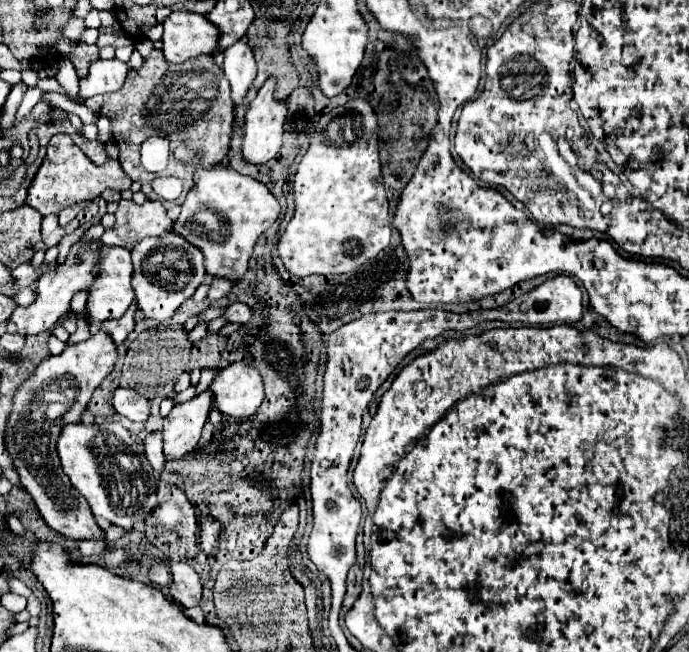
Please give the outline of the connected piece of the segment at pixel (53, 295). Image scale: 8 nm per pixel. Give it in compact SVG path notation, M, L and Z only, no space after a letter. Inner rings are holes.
M94 224L70 250L66 262L54 270L54 272L44 272L40 278L38 278L38 298L34 300L32 306L18 306L12 314L10 320L16 322L18 326L18 334L22 336L30 336L30 334L40 334L40 332L46 332L50 328L54 328L58 324L58 320L68 312L70 308L70 298L76 294L76 290L88 290L88 286L94 282L94 270L98 270L98 252L100 252L100 236L104 234L104 226L102 224ZM86 240L94 240L94 244L90 244L88 250L84 250L84 242ZM76 252L80 252L80 258L82 262L78 264L76 262Z

